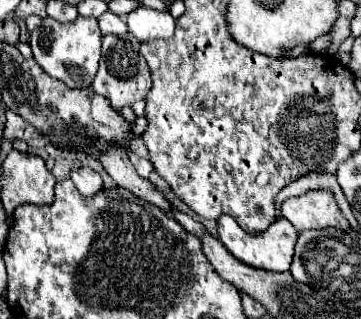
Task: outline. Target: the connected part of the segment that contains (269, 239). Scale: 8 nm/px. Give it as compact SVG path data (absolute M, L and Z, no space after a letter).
M222 215L218 219L218 239L224 243L224 247L242 263L252 265L256 269L268 269L268 271L288 271L290 263L292 263L292 255L294 255L294 245L298 239L298 231L294 229L294 225L284 219L278 217L274 221L274 225L270 225L266 229L266 233L246 233L230 215Z

